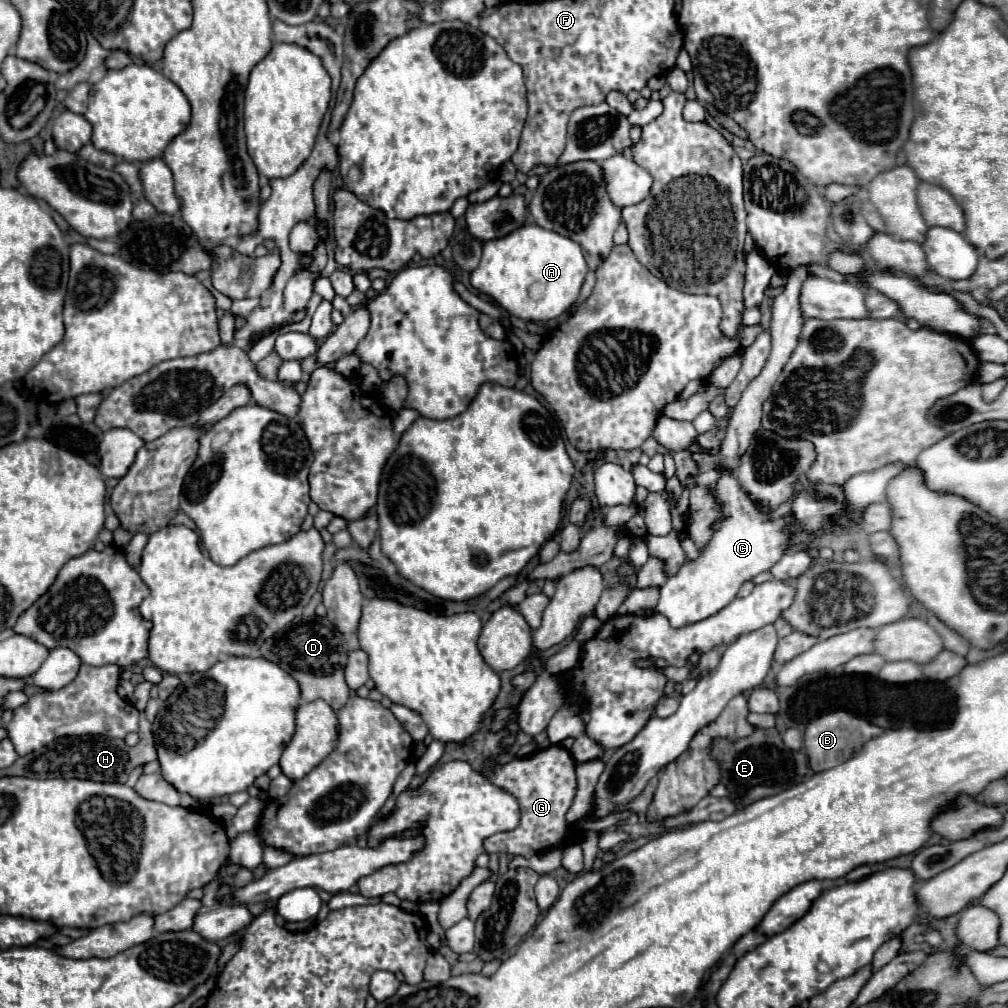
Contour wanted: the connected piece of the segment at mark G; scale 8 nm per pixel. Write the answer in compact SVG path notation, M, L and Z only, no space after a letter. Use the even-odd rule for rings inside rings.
M549 747L545 751L537 751L531 757L513 759L509 763L493 763L487 761L485 775L505 791L517 797L521 807L521 823L515 831L493 835L485 839L487 853L513 853L525 859L547 851L559 843L569 843L573 839L569 825L565 821L565 813L573 803L577 777L575 777L575 761L571 753L563 747Z

